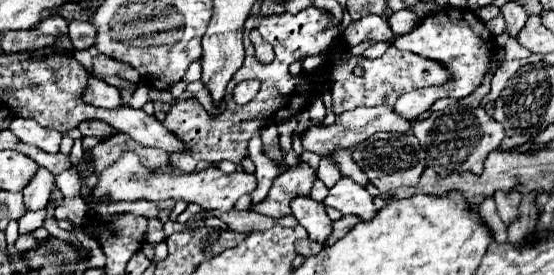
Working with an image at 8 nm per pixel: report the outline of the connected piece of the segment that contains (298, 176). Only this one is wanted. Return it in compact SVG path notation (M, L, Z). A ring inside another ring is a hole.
M299 162L293 168L287 168L283 174L279 174L273 180L273 186L267 194L267 198L259 204L251 204L253 212L281 218L291 214L289 202L295 196L307 196L315 182L315 170L307 162Z

